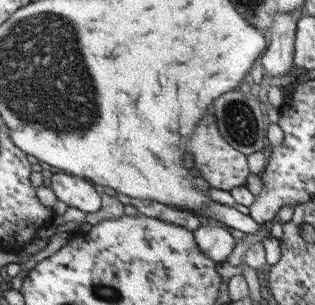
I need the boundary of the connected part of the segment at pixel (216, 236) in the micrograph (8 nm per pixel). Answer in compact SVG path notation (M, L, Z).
M205 223L195 232L196 240L202 252L217 263L227 261L227 257L229 257L239 240L239 235L226 225Z

